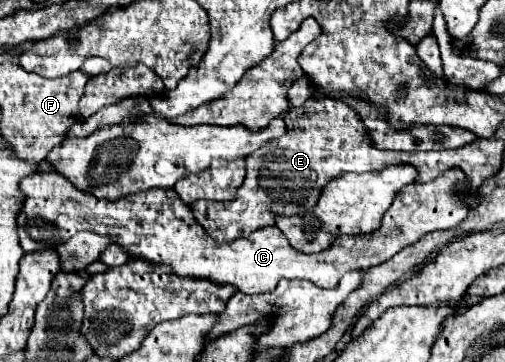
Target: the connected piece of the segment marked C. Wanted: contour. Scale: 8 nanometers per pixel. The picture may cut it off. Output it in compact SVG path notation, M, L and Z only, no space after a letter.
M450 168L428 184L412 182L404 186L382 216L382 226L376 232L370 232L368 236L338 236L332 242L332 248L326 248L320 254L302 254L288 244L288 238L276 226L260 228L248 238L216 244L216 240L212 240L194 220L190 206L184 204L172 188L122 196L112 202L80 192L58 172L34 172L20 180L20 192L24 194L24 200L16 224L24 252L58 246L68 242L80 230L92 230L114 236L114 242L124 246L132 256L152 264L172 266L178 276L232 284L244 294L272 292L282 278L300 278L310 280L320 288L336 288L344 272L368 270L390 260L396 252L418 242L428 232L456 228L468 214L468 200L476 200L476 192L470 192L464 172L460 168Z

